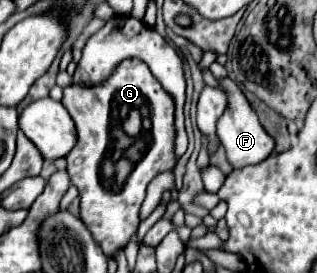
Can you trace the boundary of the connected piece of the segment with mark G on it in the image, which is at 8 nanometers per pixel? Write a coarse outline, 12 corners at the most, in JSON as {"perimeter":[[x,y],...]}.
{"perimeter":[[139,59],[69,83],[67,173],[107,257],[173,171],[175,103]]}

